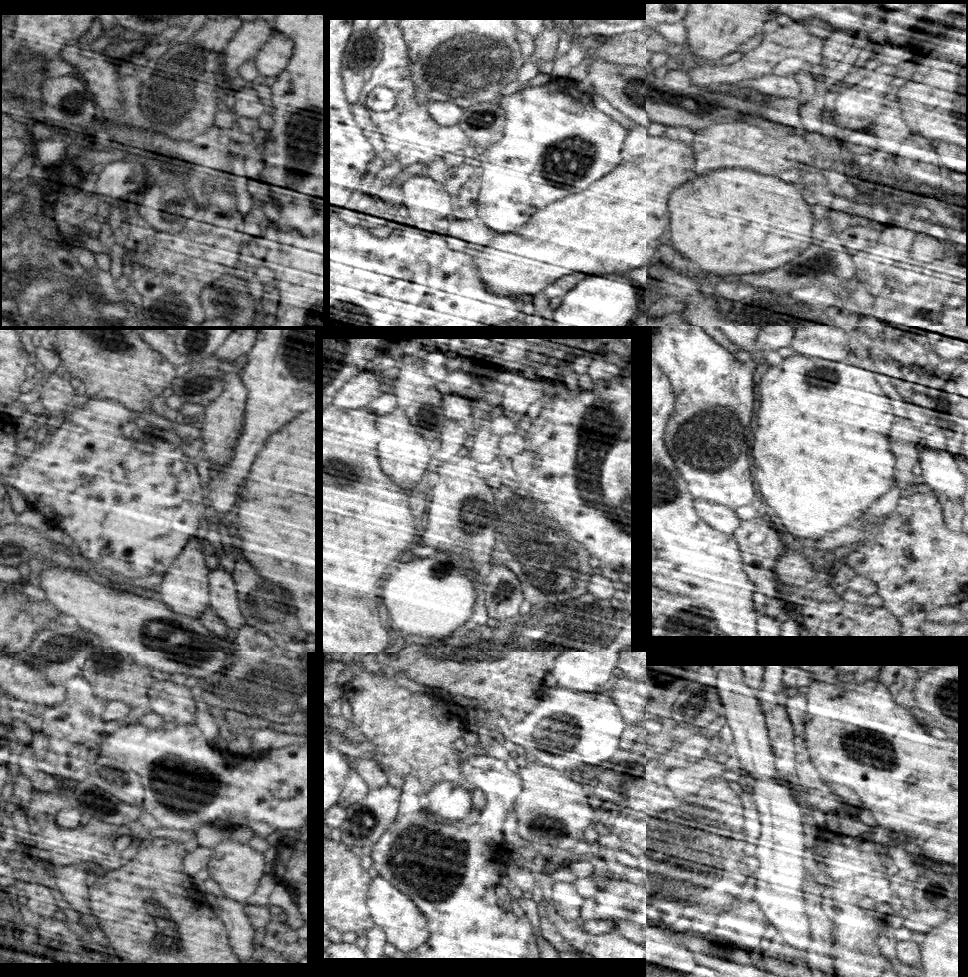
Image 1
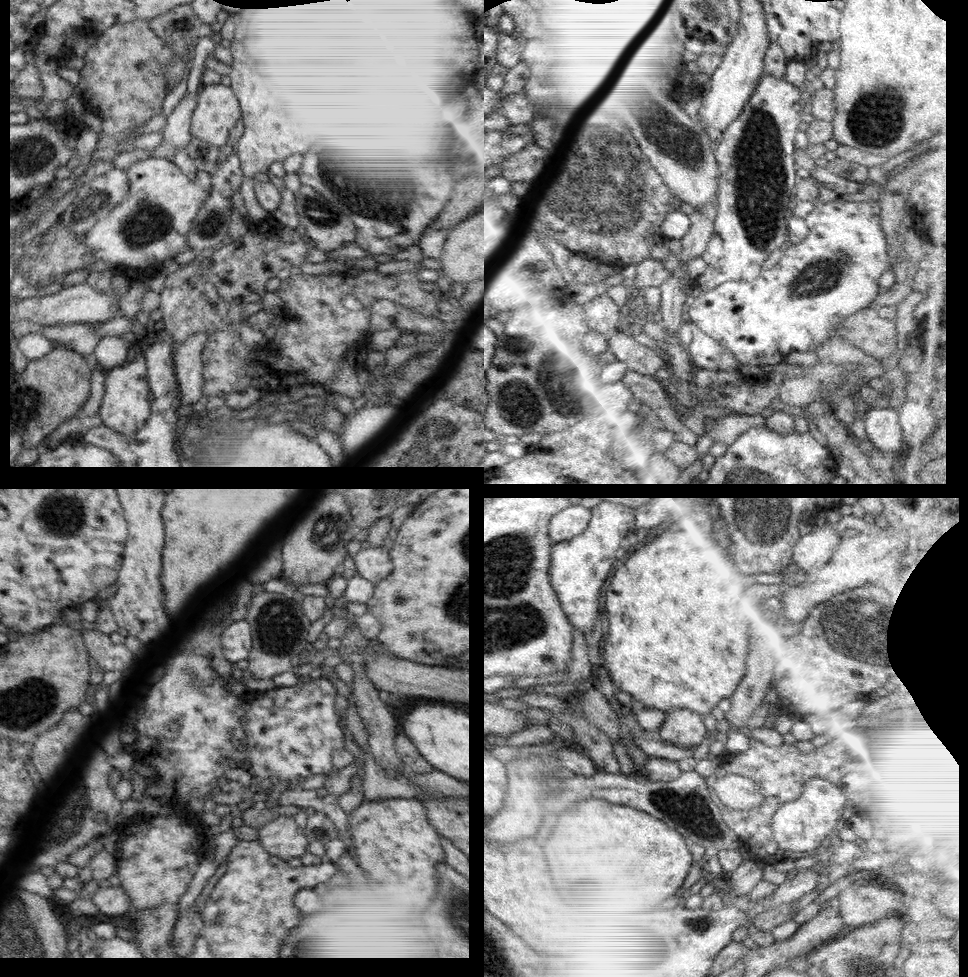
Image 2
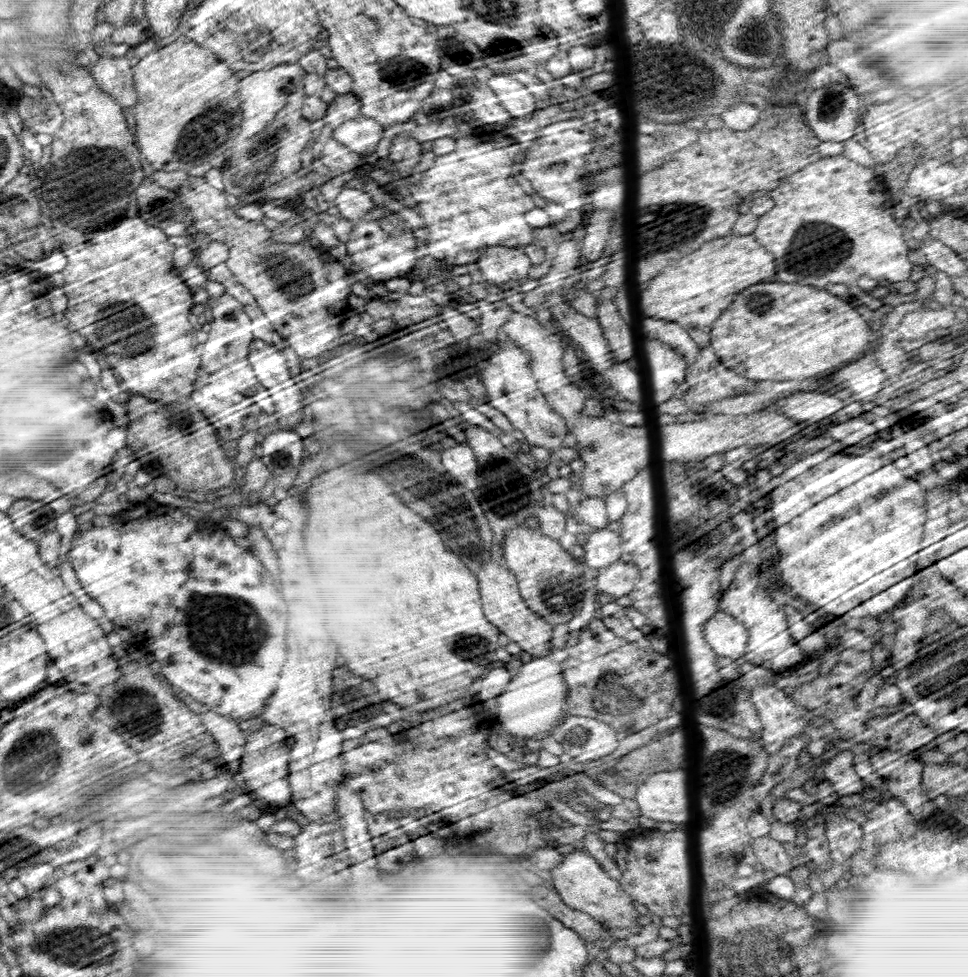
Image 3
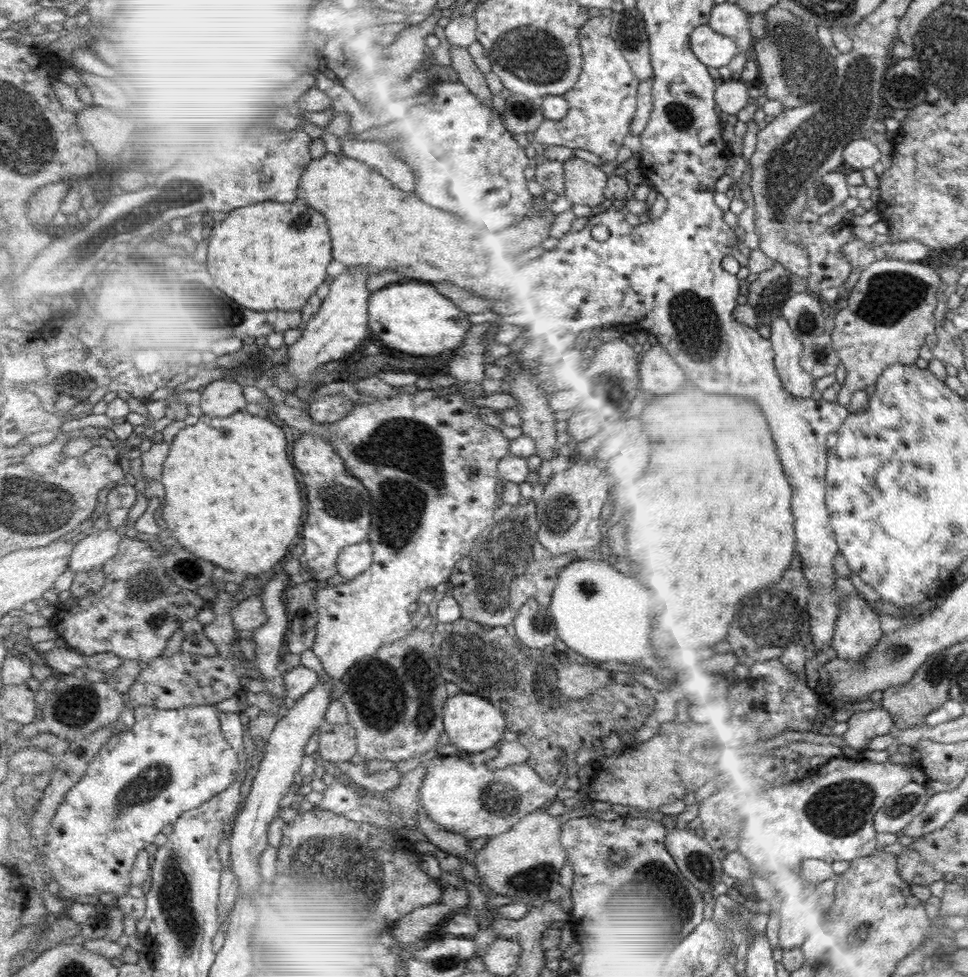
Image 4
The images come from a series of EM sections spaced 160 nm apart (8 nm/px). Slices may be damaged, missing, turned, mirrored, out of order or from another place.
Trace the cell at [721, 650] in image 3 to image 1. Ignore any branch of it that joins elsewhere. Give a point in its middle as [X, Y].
[719, 518]

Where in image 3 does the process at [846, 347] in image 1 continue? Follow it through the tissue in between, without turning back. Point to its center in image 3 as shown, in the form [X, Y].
[858, 432]

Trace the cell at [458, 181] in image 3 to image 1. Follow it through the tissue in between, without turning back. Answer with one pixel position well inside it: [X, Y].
[409, 134]

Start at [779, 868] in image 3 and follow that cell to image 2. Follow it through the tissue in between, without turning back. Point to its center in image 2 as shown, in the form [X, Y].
[602, 313]

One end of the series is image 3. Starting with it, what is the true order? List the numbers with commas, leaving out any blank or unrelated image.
3, 2, 4, 1

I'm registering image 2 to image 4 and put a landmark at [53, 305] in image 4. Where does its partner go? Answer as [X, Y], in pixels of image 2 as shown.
[867, 827]

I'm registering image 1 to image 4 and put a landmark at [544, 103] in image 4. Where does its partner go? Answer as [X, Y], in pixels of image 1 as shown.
[458, 111]

